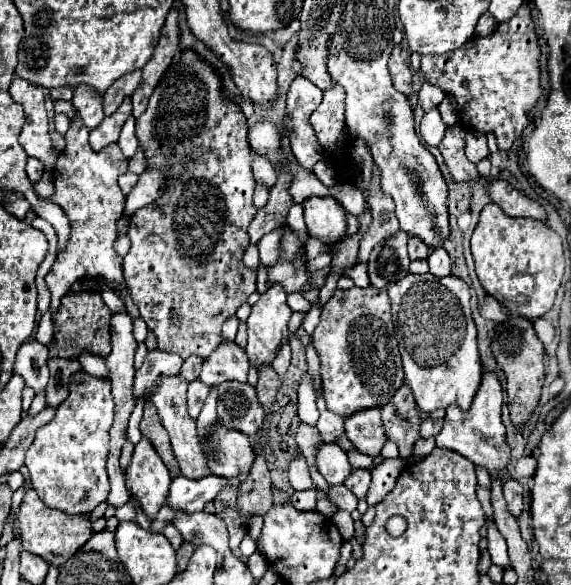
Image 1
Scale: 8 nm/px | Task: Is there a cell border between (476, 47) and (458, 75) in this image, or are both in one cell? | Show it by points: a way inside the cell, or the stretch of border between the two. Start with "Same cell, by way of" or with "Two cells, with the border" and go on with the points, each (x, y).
Same cell, by way of (471, 55), (476, 64)

